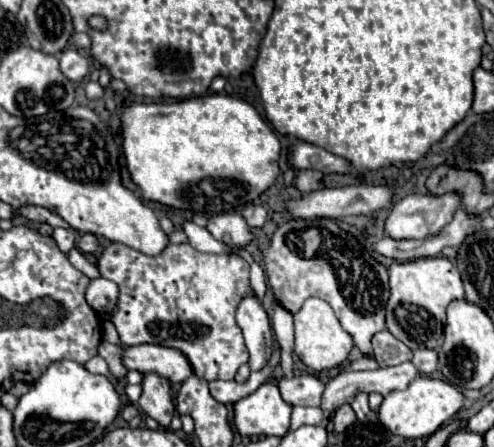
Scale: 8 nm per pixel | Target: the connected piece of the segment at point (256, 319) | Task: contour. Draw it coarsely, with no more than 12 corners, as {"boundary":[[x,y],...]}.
{"boundary":[[246,296],[236,320],[250,370],[270,360],[274,336],[260,300]]}

